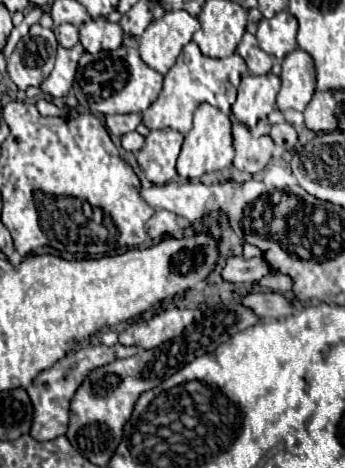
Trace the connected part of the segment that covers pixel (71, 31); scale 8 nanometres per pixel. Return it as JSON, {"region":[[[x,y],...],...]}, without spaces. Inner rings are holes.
{"region":[[[60,24],[60,26],[56,26],[54,34],[56,34],[58,42],[64,48],[72,48],[78,42],[78,28],[72,26],[72,24]]]}

